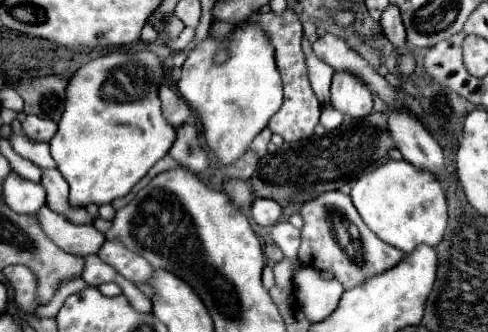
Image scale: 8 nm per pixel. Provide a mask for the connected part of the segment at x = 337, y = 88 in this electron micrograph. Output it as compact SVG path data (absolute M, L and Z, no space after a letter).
M336 70L332 76L332 106L346 116L360 118L372 112L372 92L358 76Z

